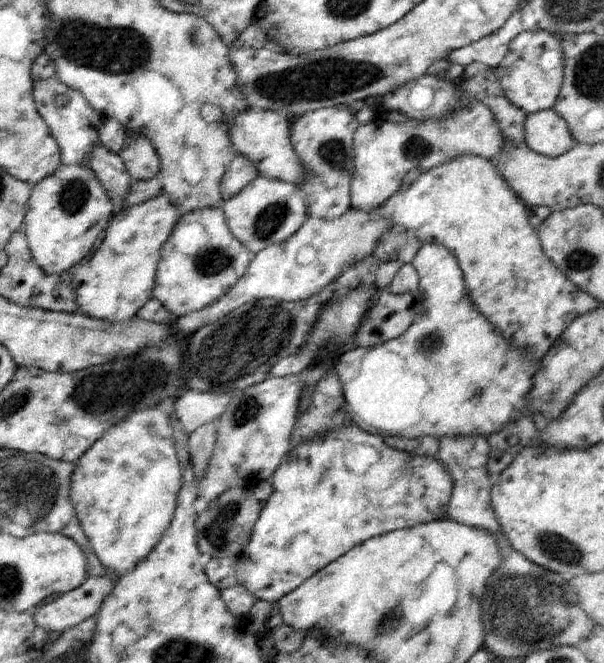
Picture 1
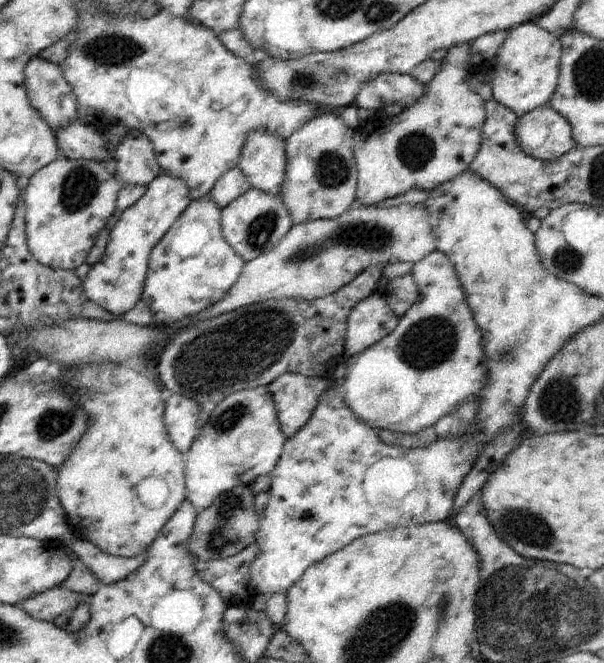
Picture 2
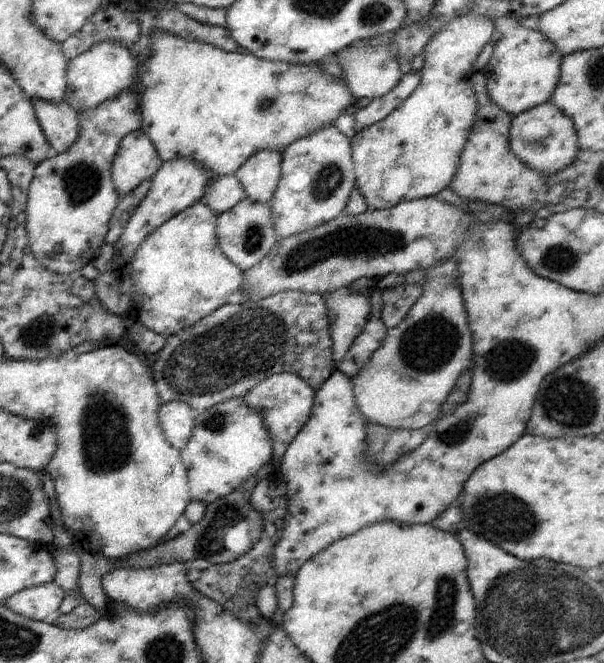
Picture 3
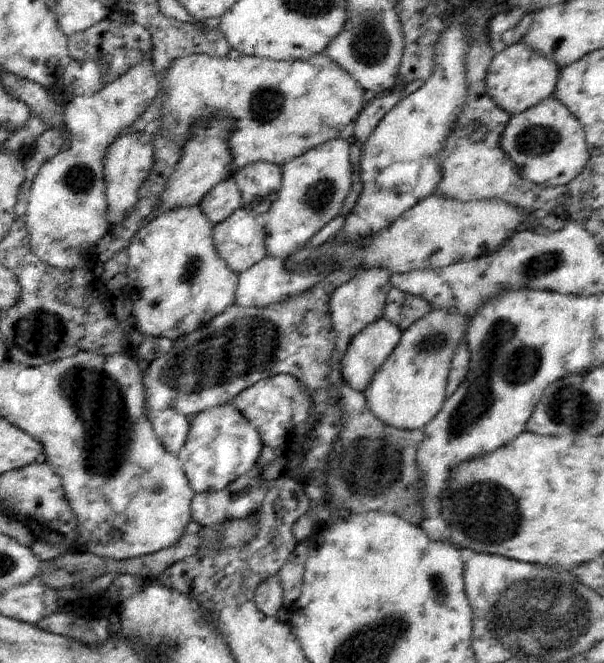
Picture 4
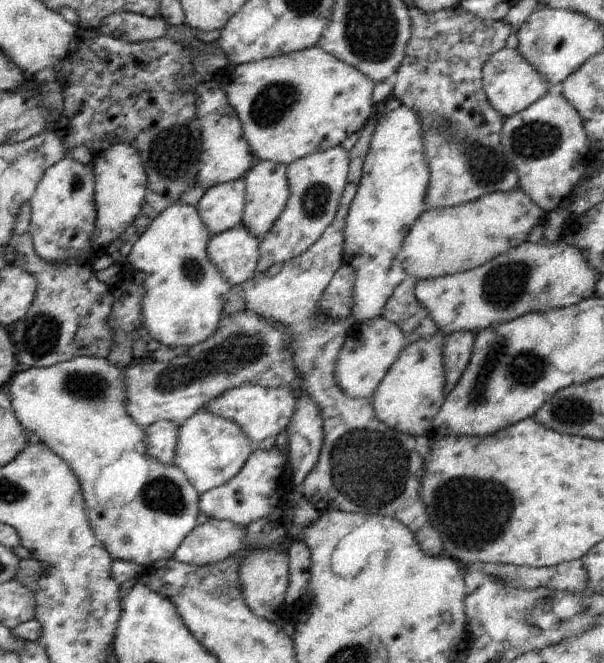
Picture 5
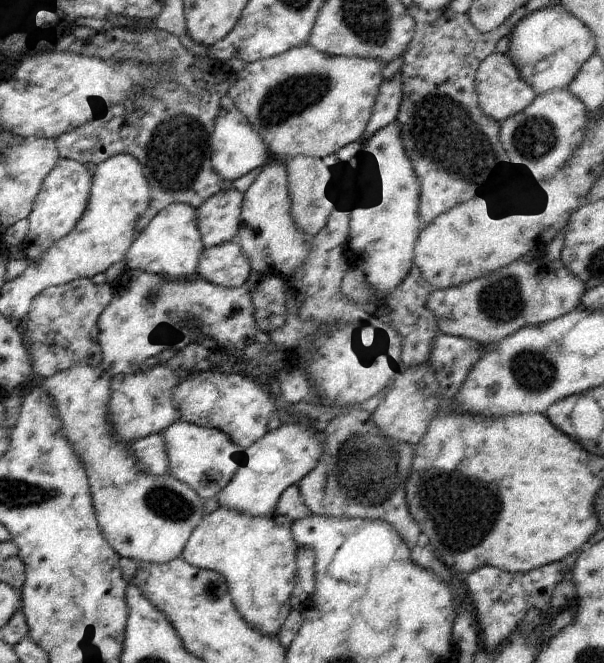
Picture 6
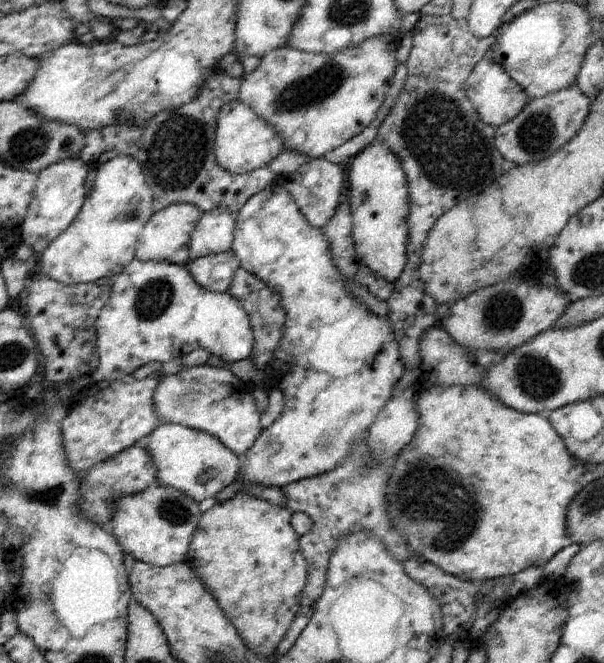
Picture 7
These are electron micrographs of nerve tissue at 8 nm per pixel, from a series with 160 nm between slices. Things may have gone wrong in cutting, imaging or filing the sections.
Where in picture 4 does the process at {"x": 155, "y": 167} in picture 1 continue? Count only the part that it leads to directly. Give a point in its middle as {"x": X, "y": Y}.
{"x": 128, "y": 162}

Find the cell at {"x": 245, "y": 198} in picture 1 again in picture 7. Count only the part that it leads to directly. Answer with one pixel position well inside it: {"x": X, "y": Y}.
{"x": 215, "y": 273}

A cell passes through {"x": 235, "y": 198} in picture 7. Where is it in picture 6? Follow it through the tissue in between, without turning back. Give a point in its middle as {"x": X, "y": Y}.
{"x": 170, "y": 131}

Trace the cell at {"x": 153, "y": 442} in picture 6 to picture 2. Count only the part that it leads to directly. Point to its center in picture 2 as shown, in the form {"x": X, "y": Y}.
{"x": 182, "y": 414}

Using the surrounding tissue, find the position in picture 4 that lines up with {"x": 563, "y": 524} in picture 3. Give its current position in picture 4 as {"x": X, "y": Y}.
{"x": 563, "y": 524}

